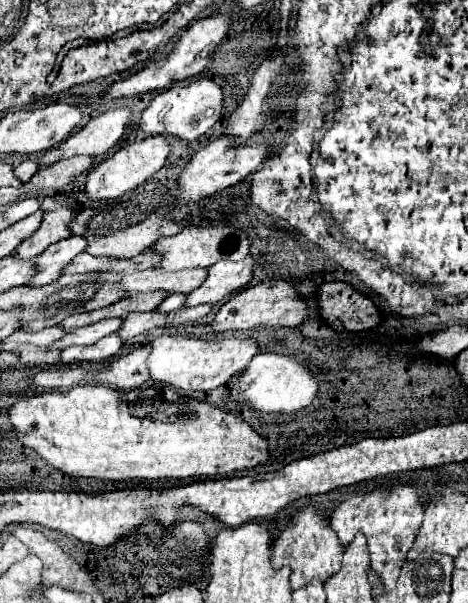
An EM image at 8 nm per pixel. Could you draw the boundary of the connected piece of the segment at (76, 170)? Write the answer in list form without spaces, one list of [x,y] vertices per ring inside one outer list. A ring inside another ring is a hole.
[[[78,155],[78,157],[70,157],[70,159],[62,159],[54,165],[48,165],[44,169],[40,169],[34,177],[32,177],[32,185],[38,191],[48,191],[48,193],[56,193],[60,191],[64,185],[72,183],[76,177],[88,173],[94,165],[94,159],[88,155]]]

